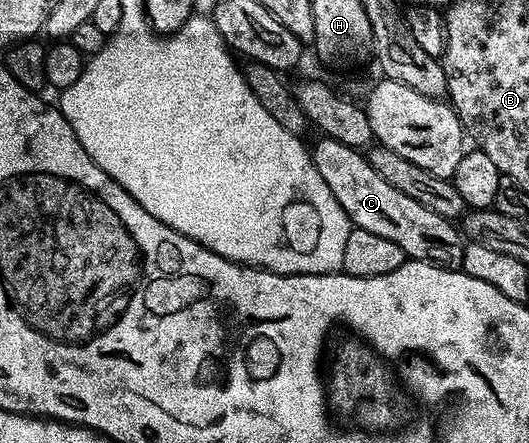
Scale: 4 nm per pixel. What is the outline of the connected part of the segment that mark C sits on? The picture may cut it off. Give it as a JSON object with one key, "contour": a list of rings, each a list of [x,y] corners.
{"contour":[[[326,135],[320,138],[315,149],[313,145],[310,150],[311,159],[317,171],[321,171],[325,187],[333,191],[333,199],[341,203],[354,228],[373,231],[375,235],[393,239],[393,243],[397,243],[397,247],[401,247],[401,251],[405,251],[410,260],[430,261],[432,265],[440,267],[462,266],[465,241],[460,230],[450,220],[435,214],[429,207],[387,183],[360,150]]]}

